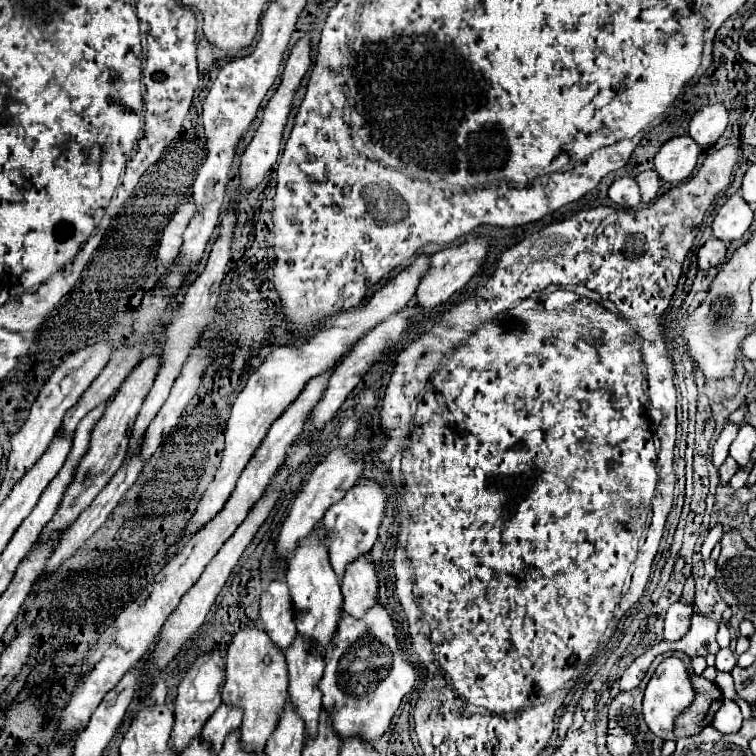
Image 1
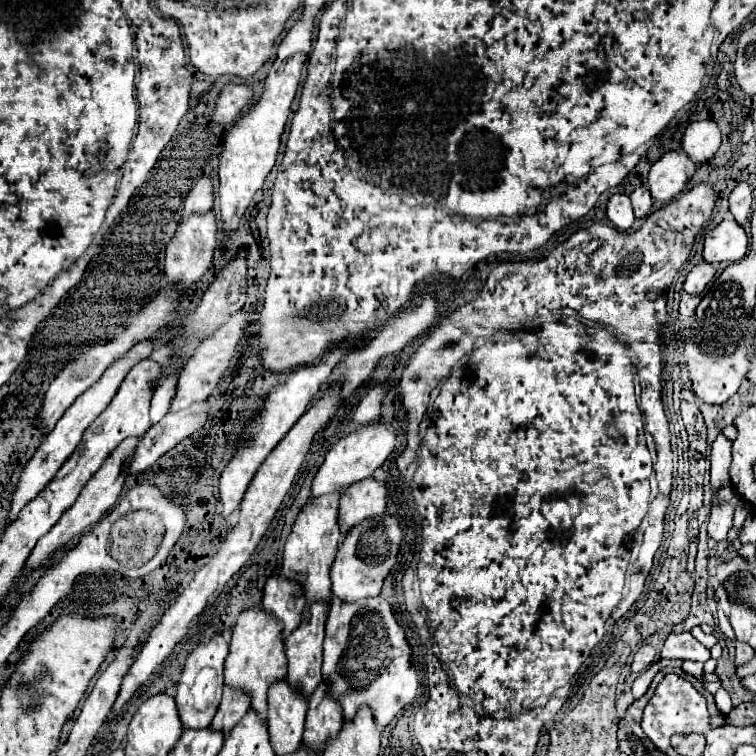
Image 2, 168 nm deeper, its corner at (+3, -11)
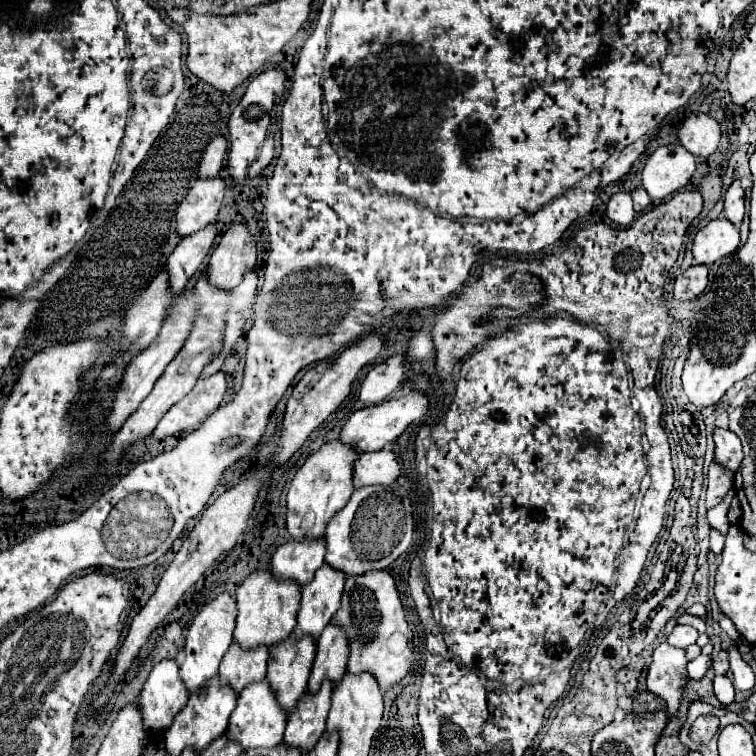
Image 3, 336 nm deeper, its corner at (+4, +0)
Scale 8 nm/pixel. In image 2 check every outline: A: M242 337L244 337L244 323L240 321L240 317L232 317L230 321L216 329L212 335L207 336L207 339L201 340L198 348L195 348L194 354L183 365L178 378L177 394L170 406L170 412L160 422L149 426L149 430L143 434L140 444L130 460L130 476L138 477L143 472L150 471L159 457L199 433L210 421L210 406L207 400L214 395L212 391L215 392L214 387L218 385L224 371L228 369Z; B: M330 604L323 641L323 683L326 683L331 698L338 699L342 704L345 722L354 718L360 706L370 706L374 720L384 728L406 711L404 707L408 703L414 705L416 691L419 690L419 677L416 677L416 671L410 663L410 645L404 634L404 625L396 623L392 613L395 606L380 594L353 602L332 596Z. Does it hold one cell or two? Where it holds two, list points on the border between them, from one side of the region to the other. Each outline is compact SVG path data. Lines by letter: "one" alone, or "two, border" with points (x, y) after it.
A: two, border (206, 400), (194, 401), (185, 408), (175, 409), (170, 412)
B: one

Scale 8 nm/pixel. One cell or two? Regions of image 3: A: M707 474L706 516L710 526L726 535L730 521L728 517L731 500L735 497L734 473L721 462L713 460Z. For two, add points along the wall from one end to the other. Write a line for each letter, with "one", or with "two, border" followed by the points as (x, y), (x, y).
A: two, border (733, 488), (718, 503), (707, 509)

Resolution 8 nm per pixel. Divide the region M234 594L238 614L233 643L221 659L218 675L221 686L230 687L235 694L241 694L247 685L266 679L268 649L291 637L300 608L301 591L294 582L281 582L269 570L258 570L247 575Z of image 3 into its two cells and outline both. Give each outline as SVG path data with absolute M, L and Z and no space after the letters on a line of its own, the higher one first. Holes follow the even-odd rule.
M258 570L246 576L245 581L234 591L238 614L233 632L233 641L241 649L267 649L285 642L291 637L296 626L296 617L300 608L300 586L294 582L281 582L268 570Z
M235 641L221 659L218 675L221 686L241 694L247 685L266 679L269 652L266 647L241 649Z

